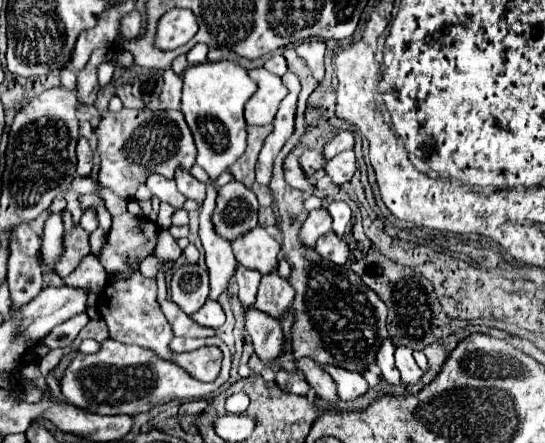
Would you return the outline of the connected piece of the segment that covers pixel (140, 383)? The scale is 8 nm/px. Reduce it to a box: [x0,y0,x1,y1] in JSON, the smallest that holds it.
[59,337,231,415]

